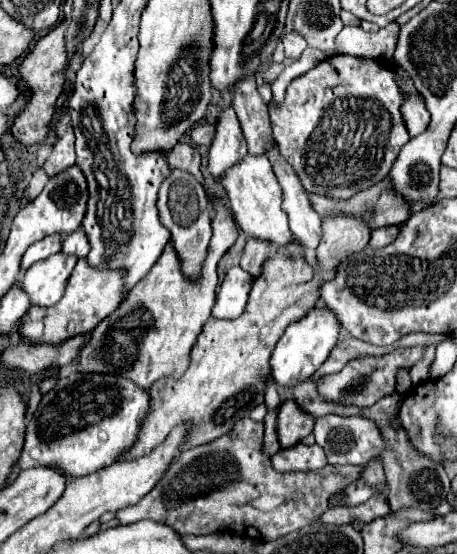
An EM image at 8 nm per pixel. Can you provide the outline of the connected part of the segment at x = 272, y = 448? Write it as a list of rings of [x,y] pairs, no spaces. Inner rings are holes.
[[[270,410],[264,418],[266,422],[266,436],[264,436],[264,452],[268,456],[274,456],[278,450],[280,450],[280,442],[278,442],[278,436],[276,436],[276,410]]]

